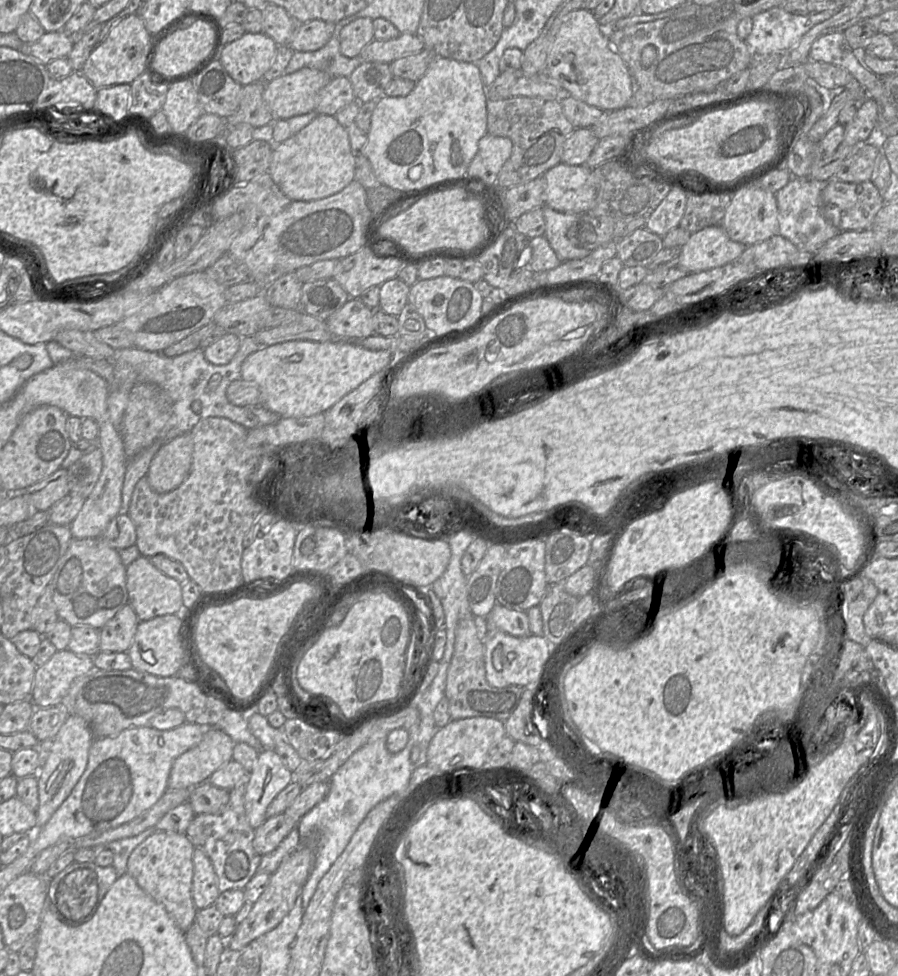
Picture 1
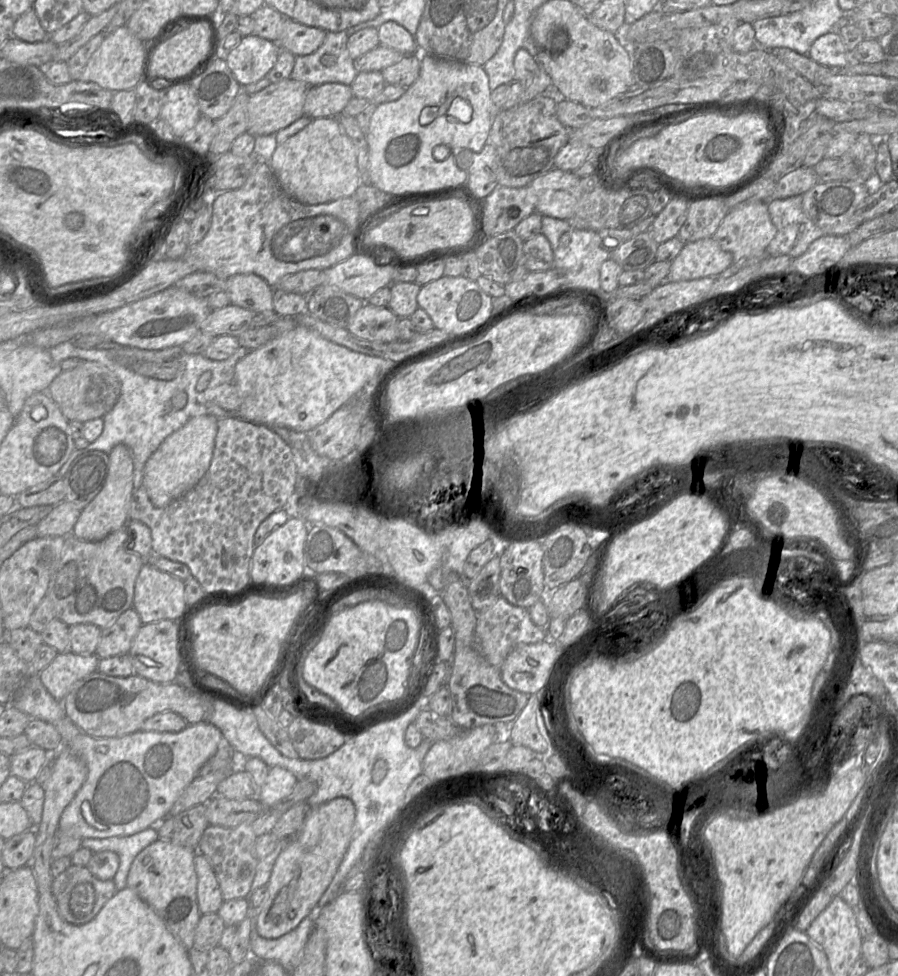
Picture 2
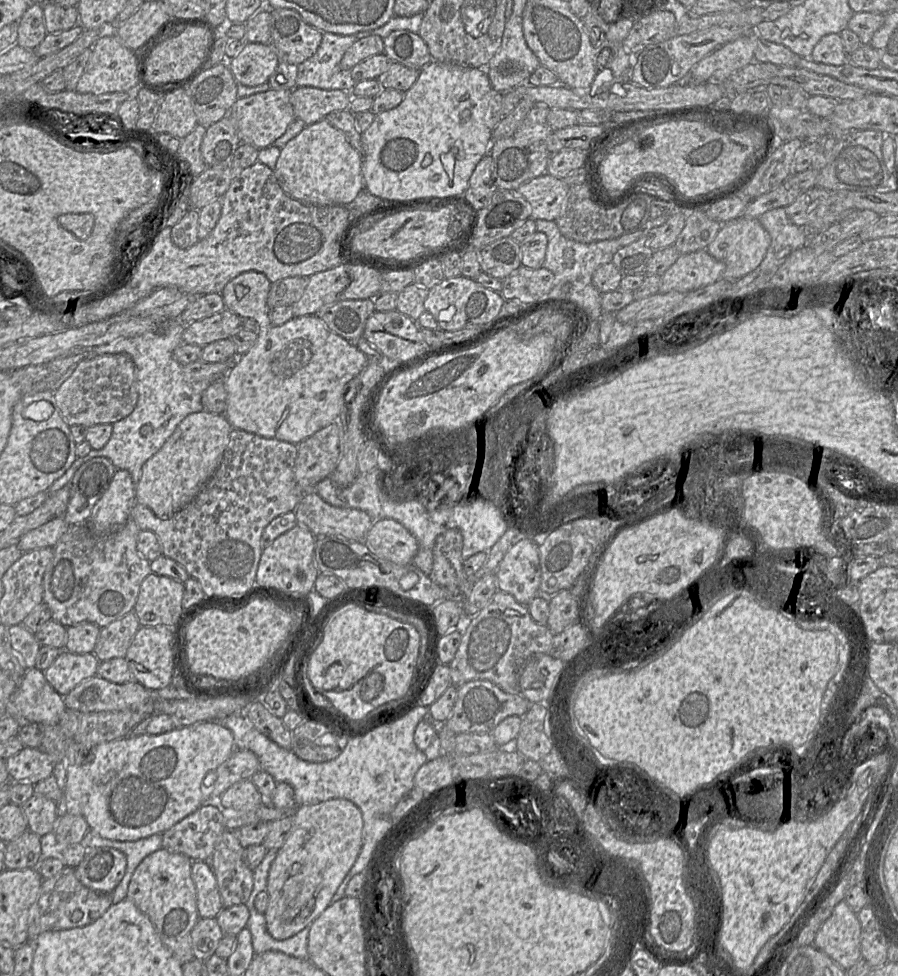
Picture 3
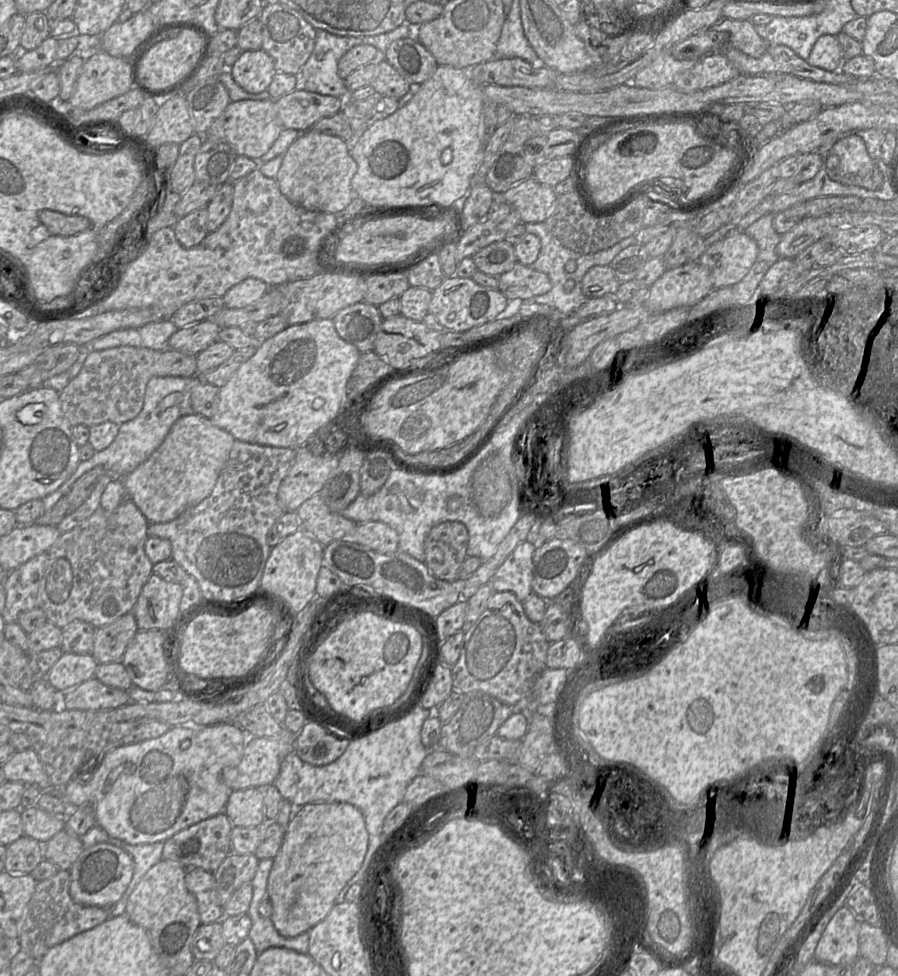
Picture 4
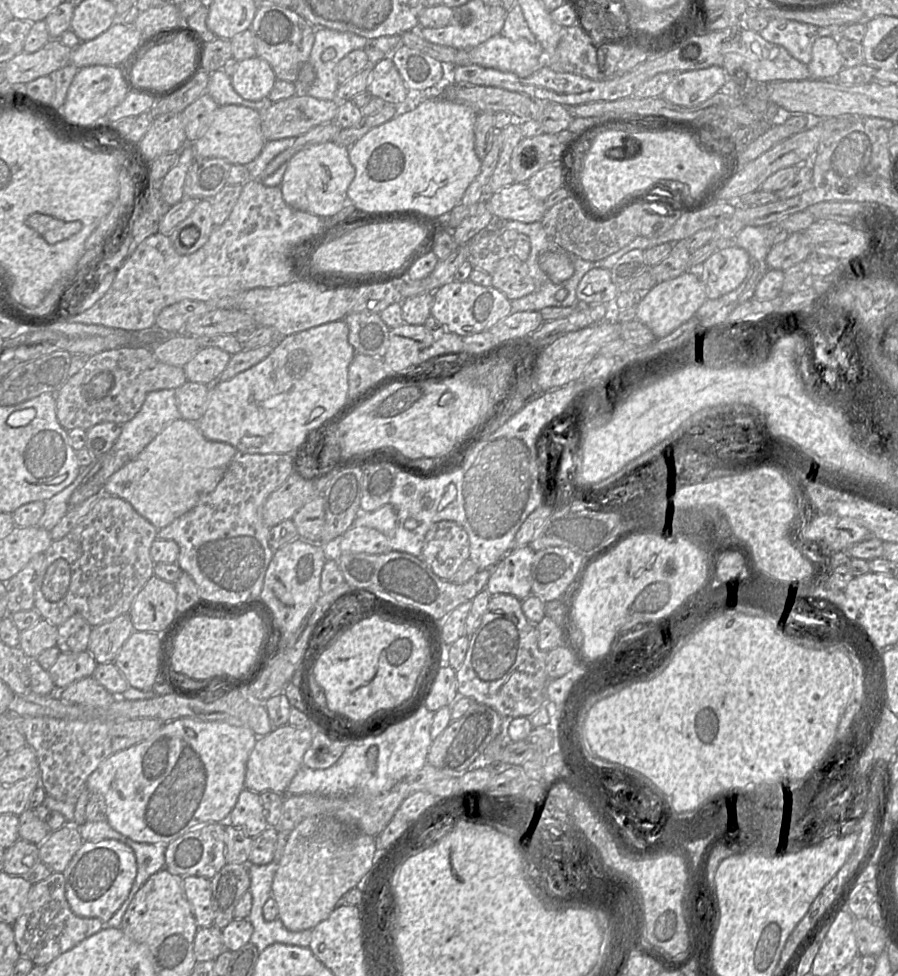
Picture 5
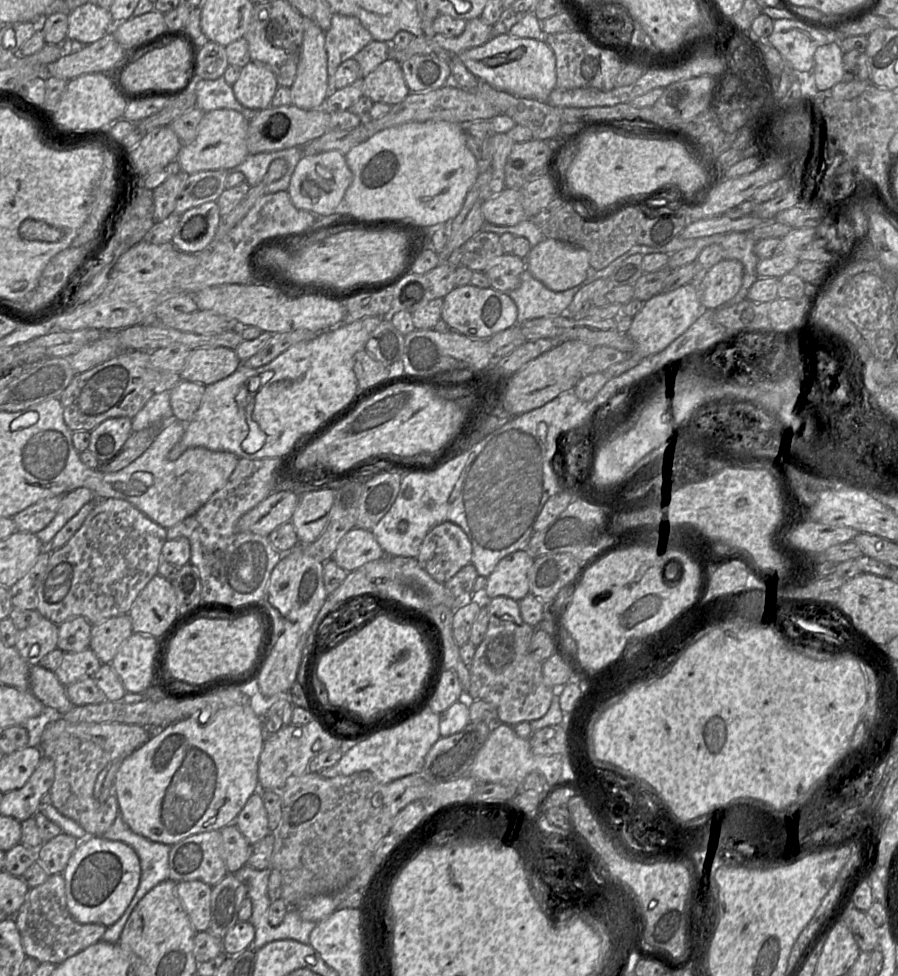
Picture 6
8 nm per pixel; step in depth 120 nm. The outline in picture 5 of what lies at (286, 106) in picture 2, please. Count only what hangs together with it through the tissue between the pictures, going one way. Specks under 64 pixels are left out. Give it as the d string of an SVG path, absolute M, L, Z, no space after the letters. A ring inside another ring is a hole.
M242 105L219 106L214 112L212 121L193 146L196 158L223 158L230 164L247 165L261 153L267 140L261 128L262 114Z

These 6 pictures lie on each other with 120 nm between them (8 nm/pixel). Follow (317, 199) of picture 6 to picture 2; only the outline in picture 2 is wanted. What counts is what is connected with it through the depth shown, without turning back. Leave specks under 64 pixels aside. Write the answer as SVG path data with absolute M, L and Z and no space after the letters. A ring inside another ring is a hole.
M334 117L314 118L299 132L278 144L269 165L282 190L306 205L352 196L360 185L355 145Z

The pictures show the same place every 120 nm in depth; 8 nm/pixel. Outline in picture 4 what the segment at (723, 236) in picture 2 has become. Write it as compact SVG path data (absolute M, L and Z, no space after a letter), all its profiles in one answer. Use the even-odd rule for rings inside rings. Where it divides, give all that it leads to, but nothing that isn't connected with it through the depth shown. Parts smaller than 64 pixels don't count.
M742 232L707 247L698 262L709 270L713 289L719 289L739 283L748 274L757 256L757 243Z

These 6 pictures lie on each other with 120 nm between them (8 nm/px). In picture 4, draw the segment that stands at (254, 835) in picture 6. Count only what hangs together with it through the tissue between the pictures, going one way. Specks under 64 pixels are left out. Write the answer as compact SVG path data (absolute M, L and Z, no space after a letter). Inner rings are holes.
M258 788L233 790L224 813L233 826L263 827L267 823L265 805Z

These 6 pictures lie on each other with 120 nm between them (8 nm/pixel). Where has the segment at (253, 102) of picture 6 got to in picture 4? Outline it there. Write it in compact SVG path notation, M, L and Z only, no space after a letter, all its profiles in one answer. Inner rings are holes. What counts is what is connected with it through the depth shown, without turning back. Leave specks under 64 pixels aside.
M262 48L243 51L234 65L227 69L234 80L252 94L267 90L277 72L273 58Z

